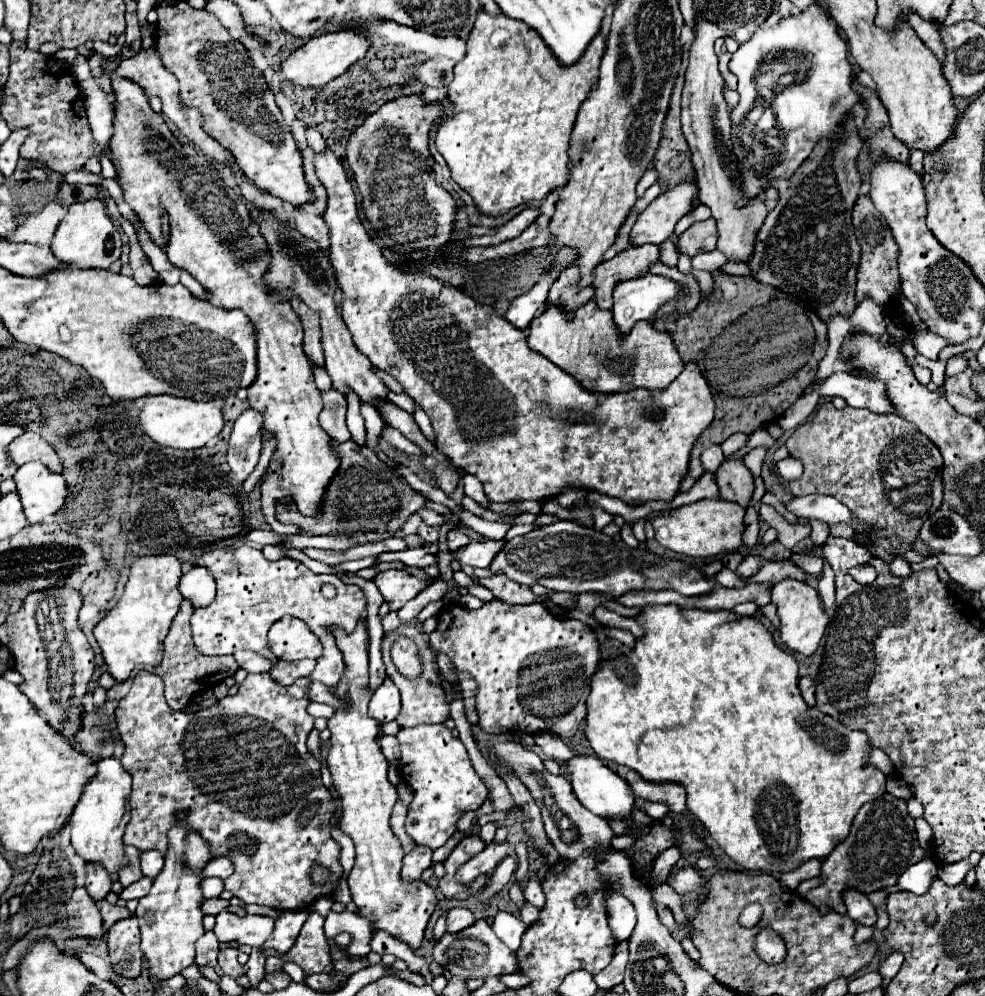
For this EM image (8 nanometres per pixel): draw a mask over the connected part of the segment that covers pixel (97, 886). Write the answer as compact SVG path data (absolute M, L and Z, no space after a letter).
M86 864L86 890L94 902L106 900L112 892L110 874L100 864Z

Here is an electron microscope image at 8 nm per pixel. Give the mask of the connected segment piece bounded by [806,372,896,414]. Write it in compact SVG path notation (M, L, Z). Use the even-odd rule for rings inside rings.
M834 372L830 378L816 386L808 386L808 392L816 390L820 396L842 396L852 408L868 408L876 414L892 414L896 412L892 402L884 392L884 384L876 380L868 380L864 376L854 376L848 372Z

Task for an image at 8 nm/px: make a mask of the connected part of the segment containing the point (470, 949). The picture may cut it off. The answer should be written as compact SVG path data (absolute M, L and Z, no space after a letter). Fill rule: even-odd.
M484 920L474 922L466 930L458 934L444 934L444 938L434 946L434 960L440 962L444 972L452 976L462 976L462 978L488 978L488 976L502 976L502 974L516 974L520 972L518 958L496 934L492 932L490 924Z

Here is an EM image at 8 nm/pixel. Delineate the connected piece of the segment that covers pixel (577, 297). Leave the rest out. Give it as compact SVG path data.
M568 266L558 280L552 284L546 306L556 306L562 308L566 318L572 318L572 314L584 306L588 300L592 300L594 296L594 288L586 286L586 288L578 288L578 280L580 280L580 272L576 266Z

